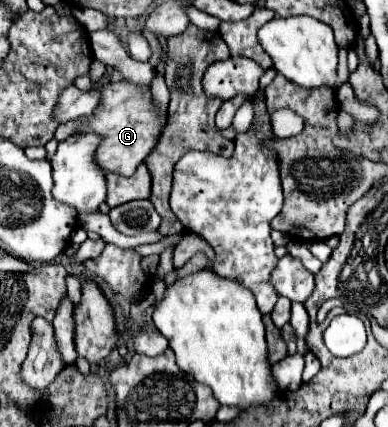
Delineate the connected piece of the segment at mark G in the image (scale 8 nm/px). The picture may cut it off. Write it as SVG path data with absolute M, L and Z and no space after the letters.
M127 81L117 83L105 83L97 85L101 91L101 101L93 115L89 115L87 125L83 125L81 133L95 131L103 135L103 141L97 149L97 163L107 173L119 173L119 175L133 175L137 165L145 161L145 157L155 149L155 143L159 141L159 135L165 127L165 117L161 117L155 109L153 95L149 87L135 87Z

